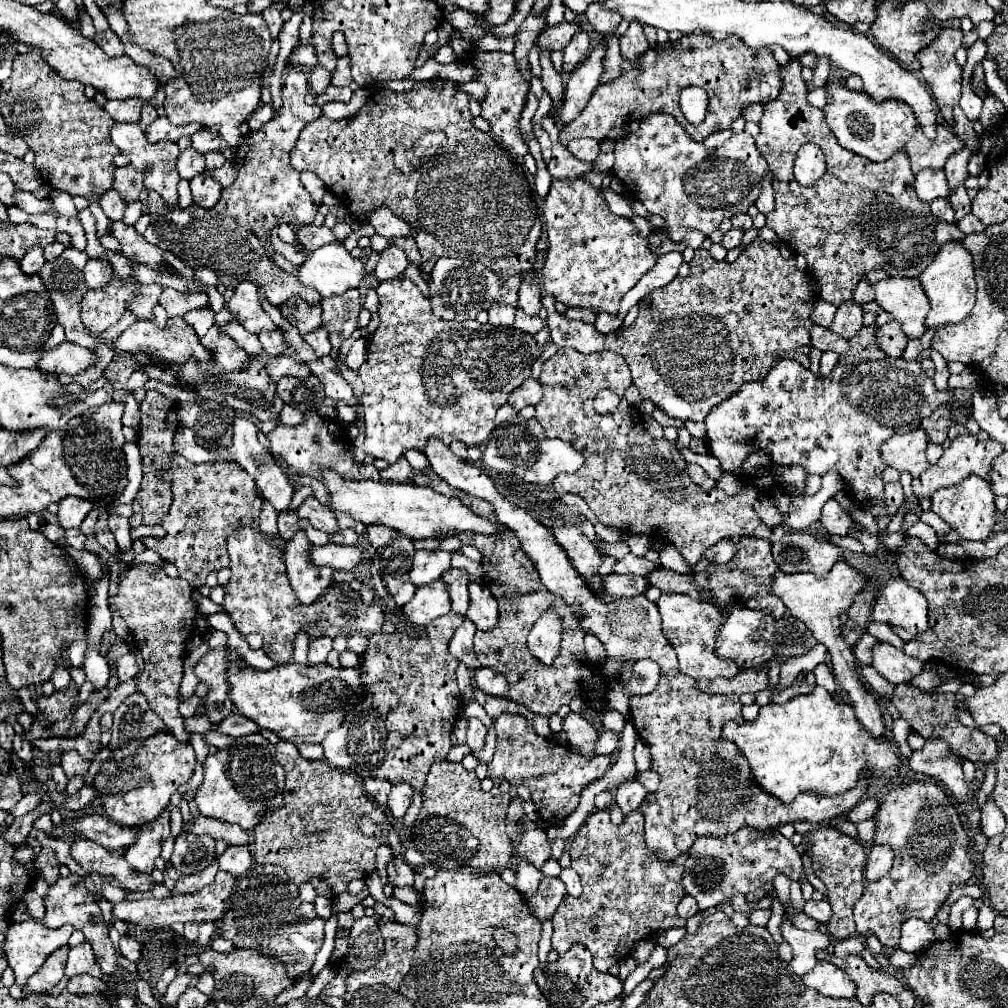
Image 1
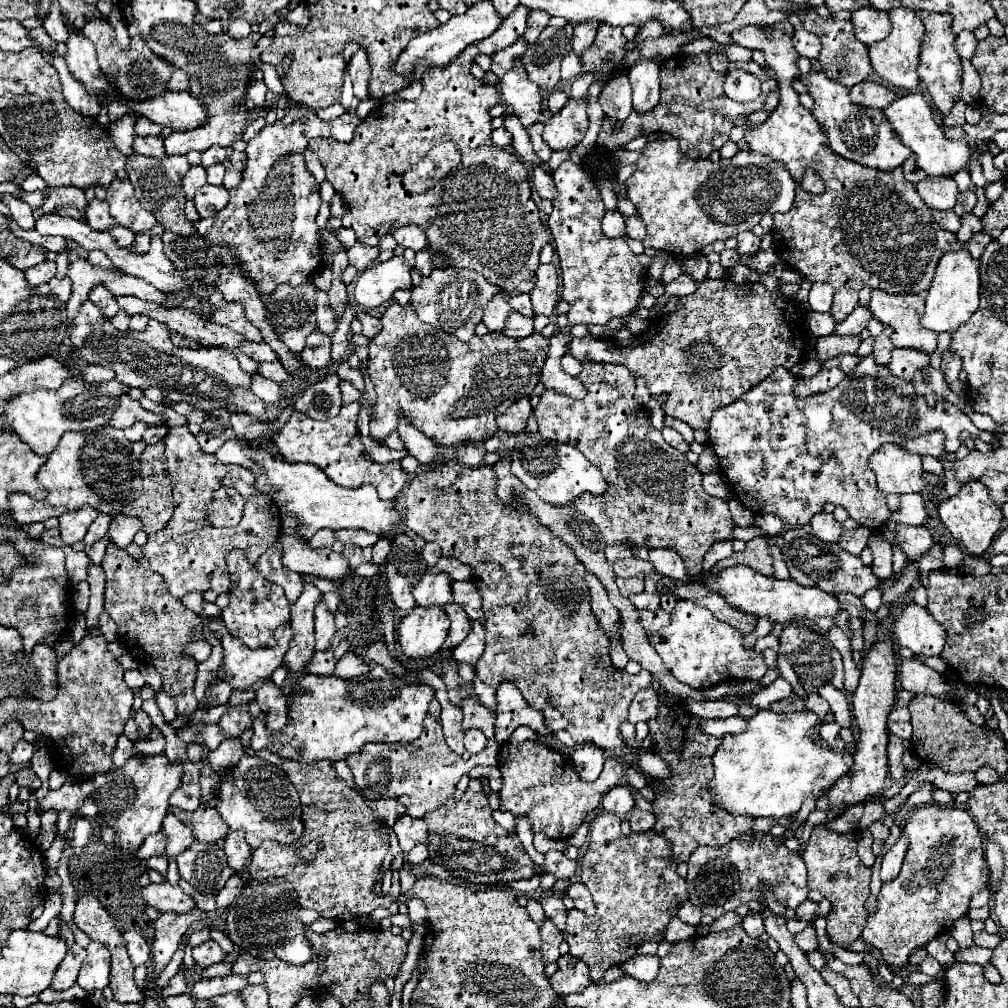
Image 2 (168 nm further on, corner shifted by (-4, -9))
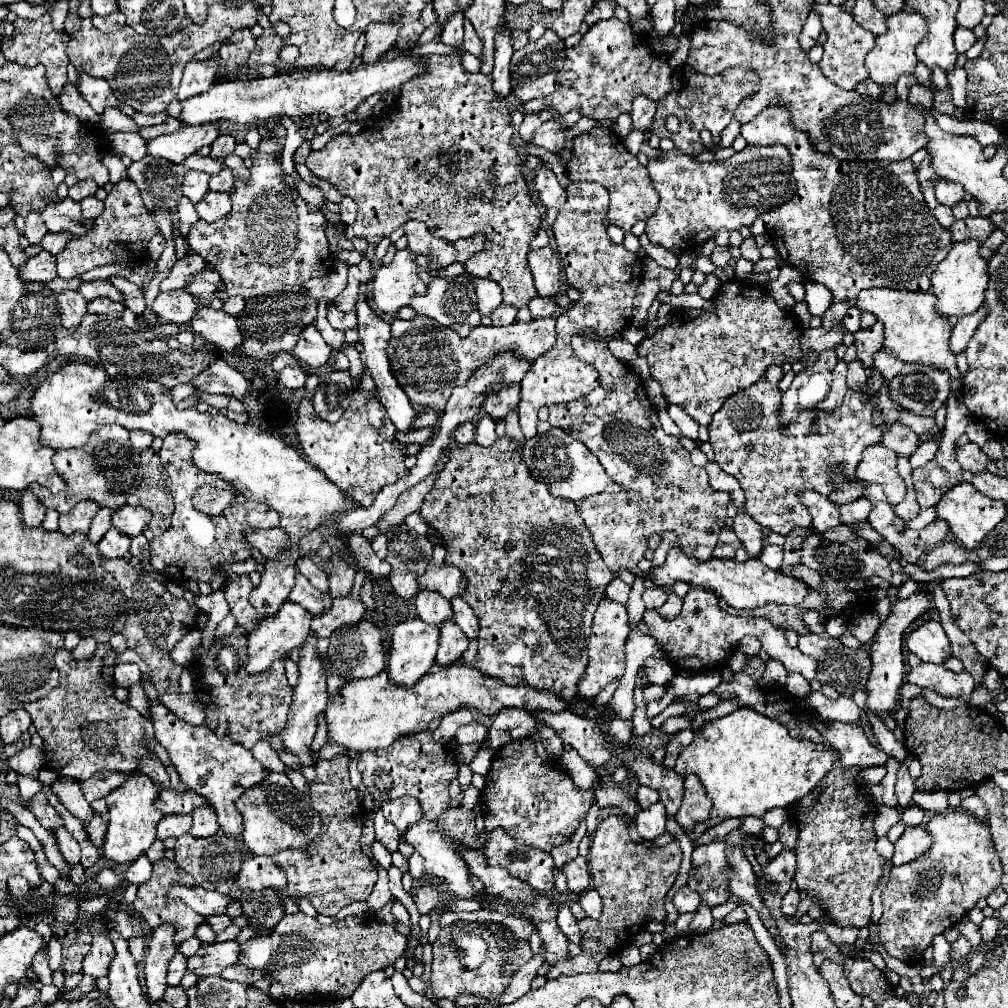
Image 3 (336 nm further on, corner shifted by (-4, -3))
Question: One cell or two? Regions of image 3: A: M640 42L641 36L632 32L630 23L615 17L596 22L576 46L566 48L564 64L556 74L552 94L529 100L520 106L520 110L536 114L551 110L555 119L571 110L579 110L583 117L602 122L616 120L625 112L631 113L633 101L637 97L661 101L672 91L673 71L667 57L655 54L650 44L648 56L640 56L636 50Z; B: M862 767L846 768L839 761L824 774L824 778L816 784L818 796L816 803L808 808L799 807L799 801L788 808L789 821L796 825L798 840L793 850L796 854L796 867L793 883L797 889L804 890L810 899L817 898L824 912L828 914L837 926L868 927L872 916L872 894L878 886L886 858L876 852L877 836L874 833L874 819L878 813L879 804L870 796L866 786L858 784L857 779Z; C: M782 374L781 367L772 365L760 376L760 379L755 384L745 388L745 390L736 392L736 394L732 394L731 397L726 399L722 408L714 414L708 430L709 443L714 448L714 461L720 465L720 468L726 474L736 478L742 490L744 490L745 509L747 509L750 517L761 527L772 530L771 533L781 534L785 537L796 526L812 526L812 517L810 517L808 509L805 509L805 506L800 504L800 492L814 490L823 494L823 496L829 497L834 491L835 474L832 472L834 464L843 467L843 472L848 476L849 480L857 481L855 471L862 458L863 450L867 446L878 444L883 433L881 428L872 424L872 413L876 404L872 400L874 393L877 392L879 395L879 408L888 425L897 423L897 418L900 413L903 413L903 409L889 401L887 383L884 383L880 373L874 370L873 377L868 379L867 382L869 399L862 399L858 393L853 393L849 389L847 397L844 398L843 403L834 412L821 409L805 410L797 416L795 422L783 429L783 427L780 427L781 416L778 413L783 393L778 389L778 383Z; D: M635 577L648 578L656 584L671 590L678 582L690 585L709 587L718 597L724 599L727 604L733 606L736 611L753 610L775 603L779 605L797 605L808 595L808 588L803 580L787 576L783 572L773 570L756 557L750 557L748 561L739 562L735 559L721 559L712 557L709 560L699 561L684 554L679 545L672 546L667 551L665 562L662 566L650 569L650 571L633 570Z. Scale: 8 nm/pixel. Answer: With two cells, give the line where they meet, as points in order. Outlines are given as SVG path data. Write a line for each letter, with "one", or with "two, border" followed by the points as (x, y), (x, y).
A: one
B: one
C: one
D: one

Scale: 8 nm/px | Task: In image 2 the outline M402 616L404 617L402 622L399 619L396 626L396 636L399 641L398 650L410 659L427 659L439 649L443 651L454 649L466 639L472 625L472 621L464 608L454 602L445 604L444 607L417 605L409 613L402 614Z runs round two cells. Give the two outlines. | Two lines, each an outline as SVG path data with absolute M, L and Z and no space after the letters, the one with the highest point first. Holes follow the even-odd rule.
M454 602L445 604L444 611L448 614L451 624L441 650L448 651L454 649L466 639L467 634L470 633L472 621L464 608L460 607L460 604Z
M416 606L396 626L398 650L410 659L432 657L444 644L450 621L444 607Z

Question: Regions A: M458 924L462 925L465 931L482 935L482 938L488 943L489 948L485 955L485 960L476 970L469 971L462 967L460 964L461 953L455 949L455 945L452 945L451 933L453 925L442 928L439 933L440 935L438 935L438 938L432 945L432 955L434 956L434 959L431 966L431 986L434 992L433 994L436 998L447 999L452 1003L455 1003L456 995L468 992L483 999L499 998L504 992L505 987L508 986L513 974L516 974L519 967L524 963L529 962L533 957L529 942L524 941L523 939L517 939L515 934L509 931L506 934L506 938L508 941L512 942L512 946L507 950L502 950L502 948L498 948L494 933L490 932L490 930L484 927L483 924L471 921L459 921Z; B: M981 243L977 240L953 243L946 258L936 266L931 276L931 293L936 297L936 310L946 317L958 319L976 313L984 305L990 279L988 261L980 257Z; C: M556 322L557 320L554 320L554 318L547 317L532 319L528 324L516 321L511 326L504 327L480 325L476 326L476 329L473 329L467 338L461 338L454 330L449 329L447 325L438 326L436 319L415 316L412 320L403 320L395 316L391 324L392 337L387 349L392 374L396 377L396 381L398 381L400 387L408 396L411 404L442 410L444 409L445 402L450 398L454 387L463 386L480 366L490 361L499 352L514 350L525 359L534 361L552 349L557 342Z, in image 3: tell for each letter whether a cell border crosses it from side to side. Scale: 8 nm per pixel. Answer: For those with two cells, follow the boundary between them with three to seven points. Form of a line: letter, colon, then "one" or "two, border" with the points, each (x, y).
A: one
B: one
C: one

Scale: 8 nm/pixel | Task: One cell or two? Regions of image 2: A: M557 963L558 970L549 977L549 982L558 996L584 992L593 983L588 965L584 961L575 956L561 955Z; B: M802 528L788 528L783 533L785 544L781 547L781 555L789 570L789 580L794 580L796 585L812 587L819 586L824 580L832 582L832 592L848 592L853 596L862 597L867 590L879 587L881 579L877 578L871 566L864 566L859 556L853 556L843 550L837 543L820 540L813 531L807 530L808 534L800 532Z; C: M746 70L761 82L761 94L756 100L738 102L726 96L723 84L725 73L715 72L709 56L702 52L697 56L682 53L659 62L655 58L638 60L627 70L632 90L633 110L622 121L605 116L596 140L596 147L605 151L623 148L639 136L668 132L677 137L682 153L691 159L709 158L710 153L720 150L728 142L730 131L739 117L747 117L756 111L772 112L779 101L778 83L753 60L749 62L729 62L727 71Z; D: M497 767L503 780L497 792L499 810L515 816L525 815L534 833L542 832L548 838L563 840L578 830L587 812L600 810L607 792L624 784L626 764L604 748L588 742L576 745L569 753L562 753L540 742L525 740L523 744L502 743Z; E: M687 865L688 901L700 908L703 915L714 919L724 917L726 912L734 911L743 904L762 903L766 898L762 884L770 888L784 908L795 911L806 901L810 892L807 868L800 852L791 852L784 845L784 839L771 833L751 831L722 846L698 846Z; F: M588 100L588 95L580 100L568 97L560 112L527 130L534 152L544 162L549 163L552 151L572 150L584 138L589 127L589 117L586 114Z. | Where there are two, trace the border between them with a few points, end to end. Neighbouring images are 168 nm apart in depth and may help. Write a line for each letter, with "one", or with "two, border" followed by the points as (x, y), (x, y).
A: one
B: one
C: two, border (660, 62), (658, 70), (659, 99), (657, 103), (645, 111), (633, 109)
D: two, border (569, 752), (575, 771), (586, 781), (597, 778), (608, 754)
E: one
F: two, border (544, 121), (543, 140), (552, 150)

